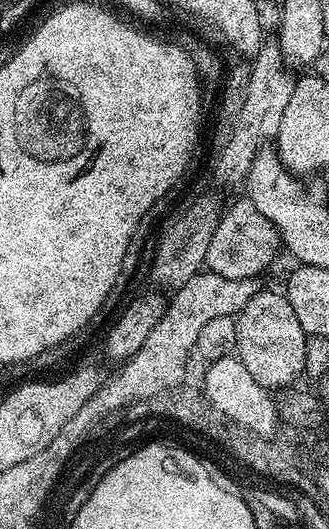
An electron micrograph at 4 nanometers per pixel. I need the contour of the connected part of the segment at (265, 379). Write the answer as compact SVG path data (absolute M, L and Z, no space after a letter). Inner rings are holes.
M263 288L247 302L237 320L236 357L247 368L256 382L270 392L292 387L297 377L305 370L305 357L309 354L310 339L303 324L295 316L284 293L277 294L269 288Z

